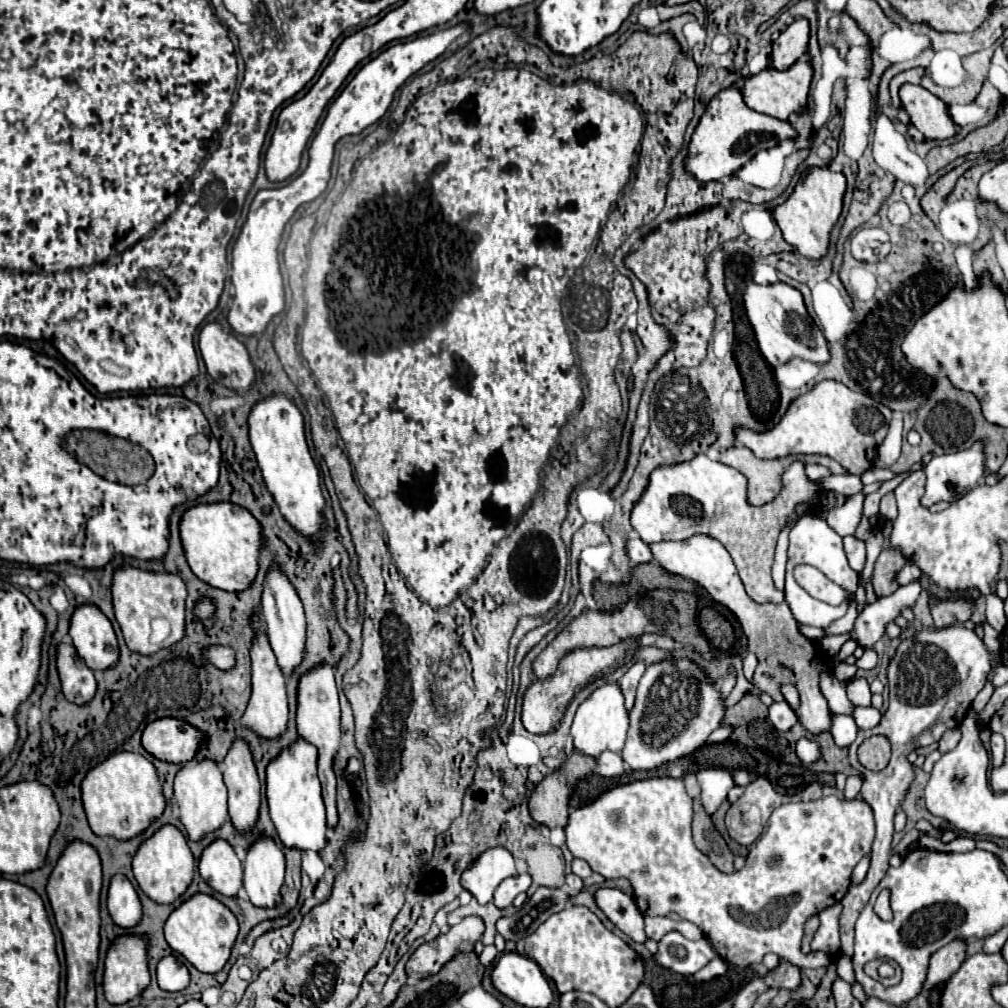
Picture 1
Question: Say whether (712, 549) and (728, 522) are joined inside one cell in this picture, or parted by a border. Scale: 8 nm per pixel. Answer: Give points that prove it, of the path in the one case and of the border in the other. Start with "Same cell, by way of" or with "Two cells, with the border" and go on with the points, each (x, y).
Two cells, with the border (659, 542), (684, 541), (695, 535), (702, 534), (717, 539), (731, 554), (735, 567), (739, 572), (739, 577), (747, 592)

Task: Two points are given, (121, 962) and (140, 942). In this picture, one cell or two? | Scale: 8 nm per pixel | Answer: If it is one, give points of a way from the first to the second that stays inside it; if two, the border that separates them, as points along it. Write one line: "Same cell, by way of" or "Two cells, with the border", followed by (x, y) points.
Same cell, by way of (133, 959)

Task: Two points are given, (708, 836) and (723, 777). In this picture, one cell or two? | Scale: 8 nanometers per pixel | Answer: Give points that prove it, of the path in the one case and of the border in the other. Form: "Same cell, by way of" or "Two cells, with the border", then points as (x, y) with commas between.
Two cells, with the border (696, 774), (696, 778), (700, 783), (701, 801), (703, 804), (703, 809), (705, 810), (705, 813), (707, 813), (707, 815), (711, 816)

